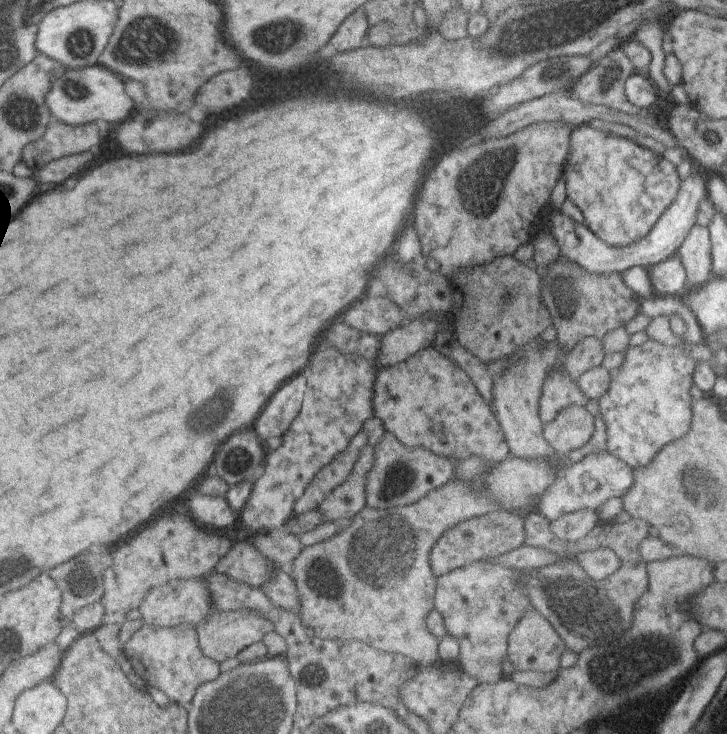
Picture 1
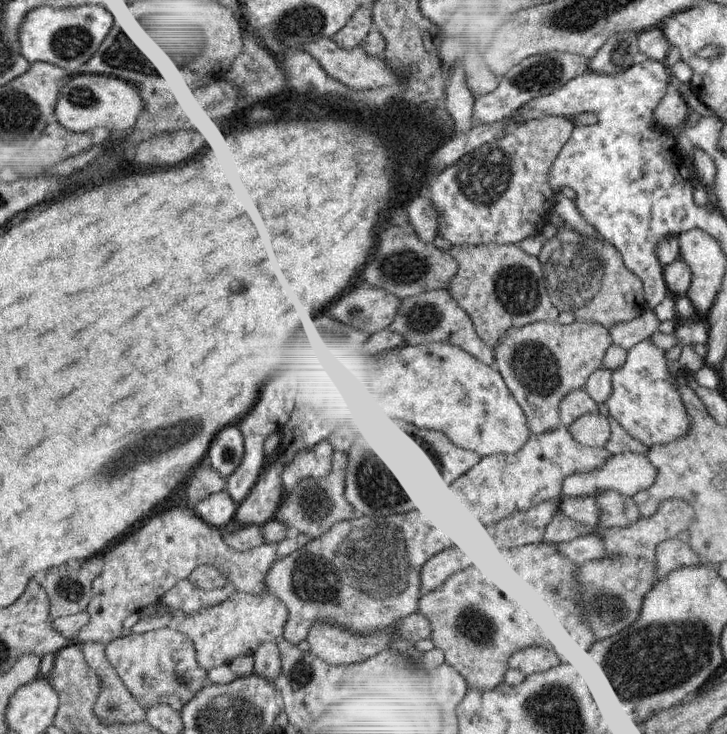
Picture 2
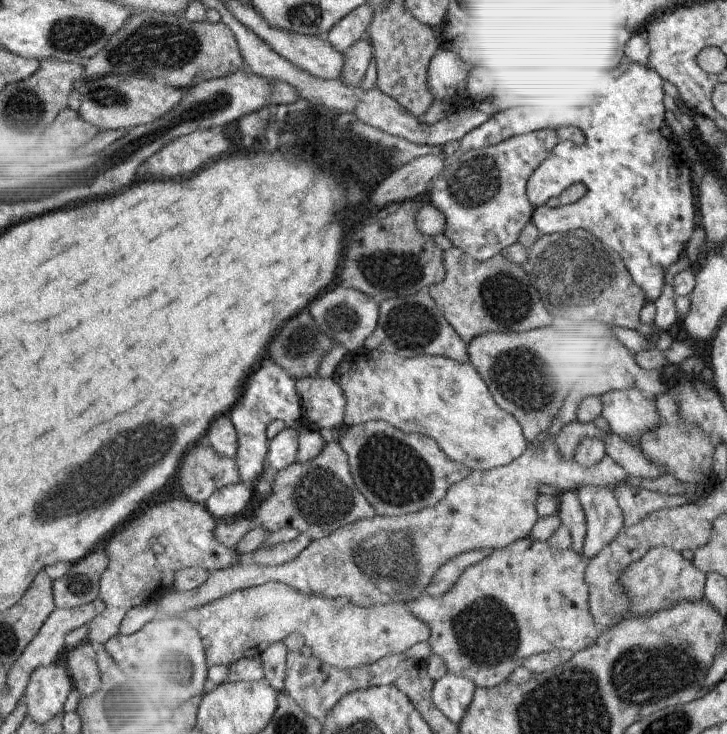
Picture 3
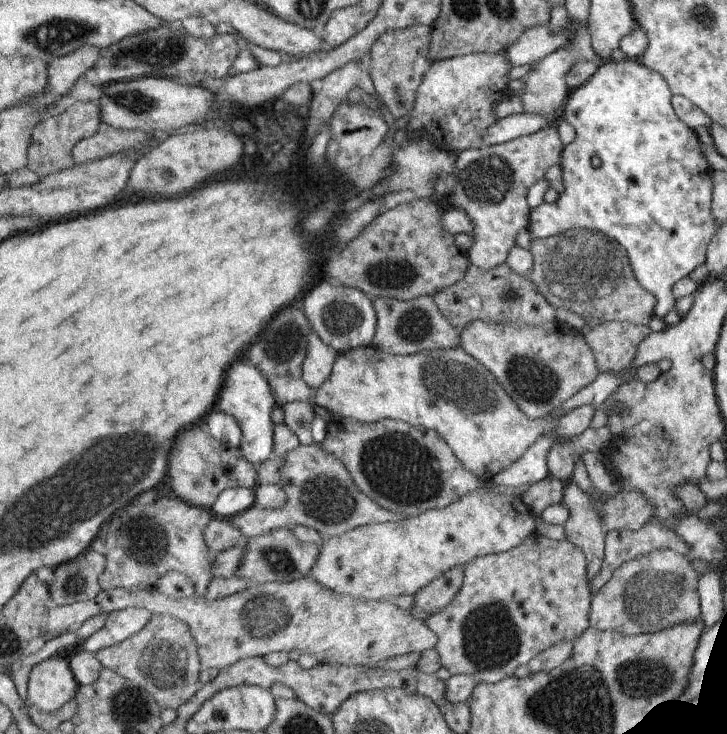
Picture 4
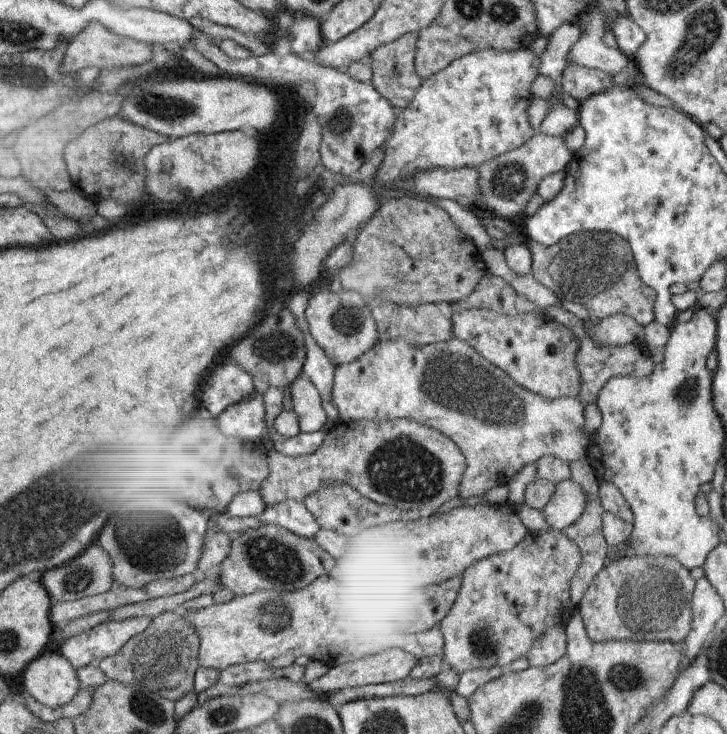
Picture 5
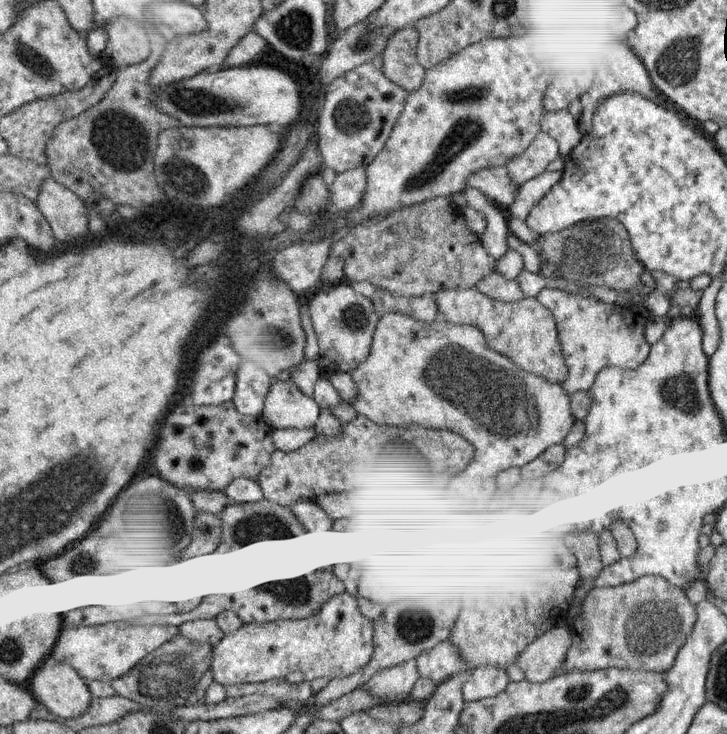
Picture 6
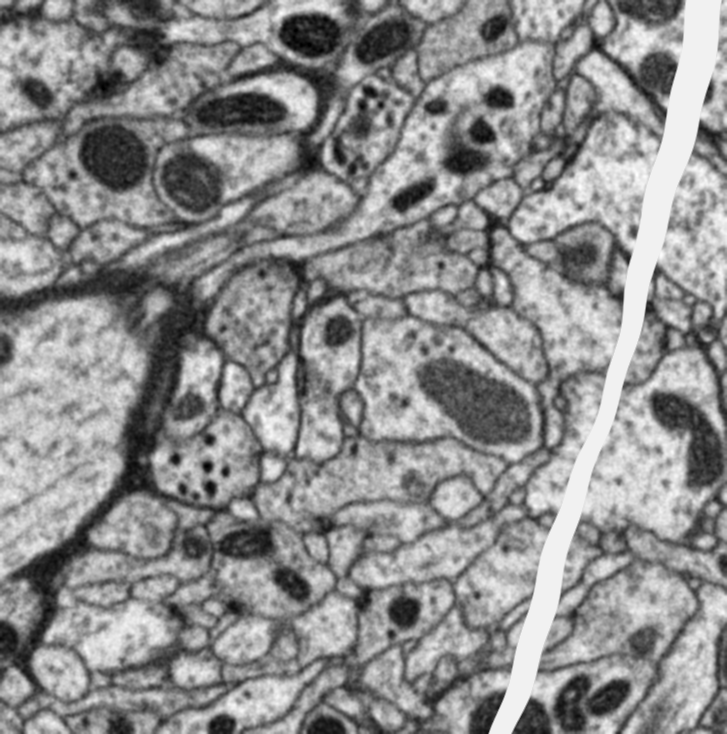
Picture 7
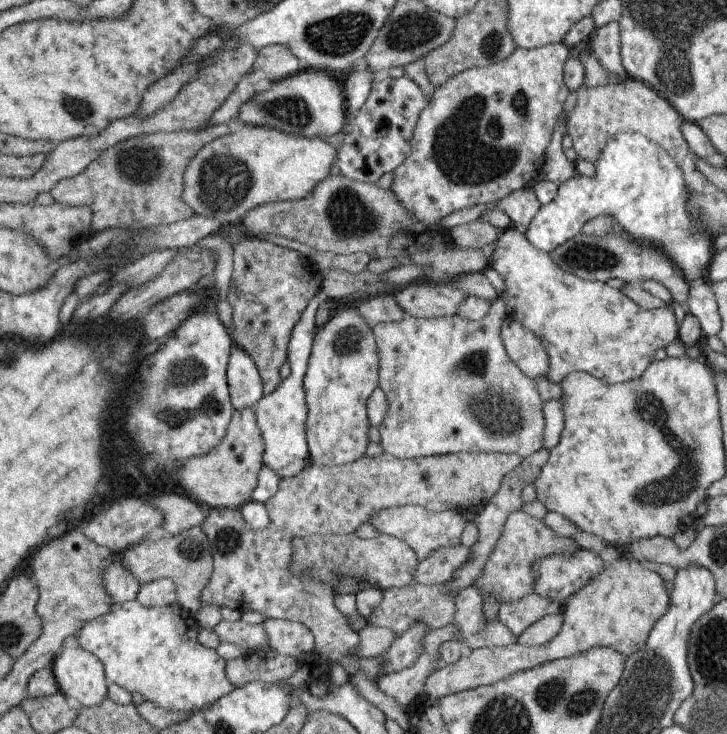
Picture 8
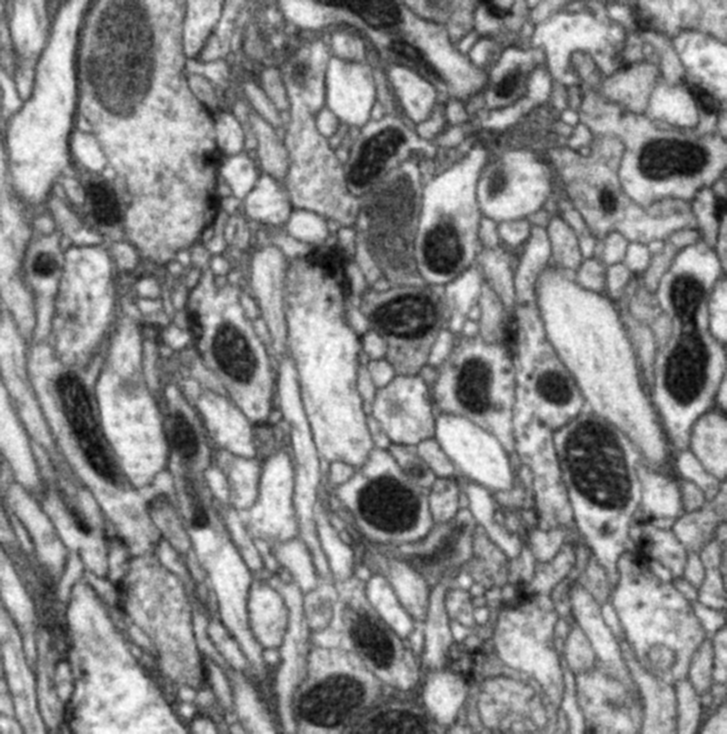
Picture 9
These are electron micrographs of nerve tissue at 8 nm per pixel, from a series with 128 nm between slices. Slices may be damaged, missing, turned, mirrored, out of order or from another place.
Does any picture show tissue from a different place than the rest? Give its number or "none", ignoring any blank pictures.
9

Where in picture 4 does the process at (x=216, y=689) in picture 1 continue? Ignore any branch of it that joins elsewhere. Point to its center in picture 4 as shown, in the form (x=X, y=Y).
(x=244, y=708)

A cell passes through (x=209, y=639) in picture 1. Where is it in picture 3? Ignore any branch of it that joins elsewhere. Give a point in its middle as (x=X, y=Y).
(x=347, y=636)

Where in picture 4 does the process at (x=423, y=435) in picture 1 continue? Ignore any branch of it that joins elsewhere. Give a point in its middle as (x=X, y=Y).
(x=446, y=391)

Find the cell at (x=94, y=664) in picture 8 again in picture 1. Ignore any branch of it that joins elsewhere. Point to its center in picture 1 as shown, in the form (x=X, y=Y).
(x=36, y=714)

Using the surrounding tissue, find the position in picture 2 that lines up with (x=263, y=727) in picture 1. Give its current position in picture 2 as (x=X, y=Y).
(x=255, y=733)

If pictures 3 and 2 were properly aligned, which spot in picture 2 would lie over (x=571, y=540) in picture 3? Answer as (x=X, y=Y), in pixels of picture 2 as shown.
(x=582, y=532)

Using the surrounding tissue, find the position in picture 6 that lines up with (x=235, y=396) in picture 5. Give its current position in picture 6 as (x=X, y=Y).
(x=232, y=381)

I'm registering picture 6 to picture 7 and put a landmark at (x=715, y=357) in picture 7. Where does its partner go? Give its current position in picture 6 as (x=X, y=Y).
(x=706, y=344)

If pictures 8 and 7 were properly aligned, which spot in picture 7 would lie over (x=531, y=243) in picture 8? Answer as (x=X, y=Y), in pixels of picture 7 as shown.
(x=516, y=239)

